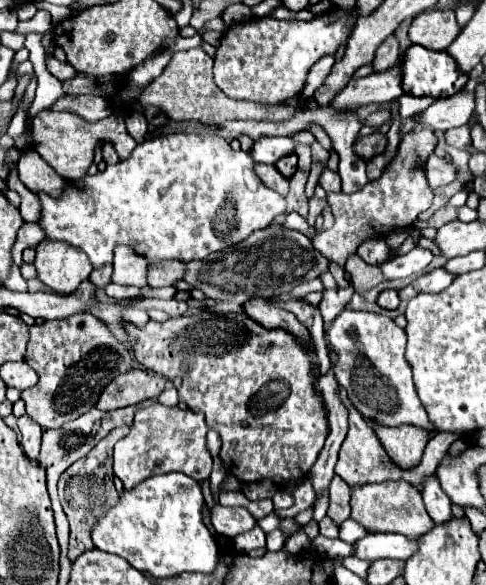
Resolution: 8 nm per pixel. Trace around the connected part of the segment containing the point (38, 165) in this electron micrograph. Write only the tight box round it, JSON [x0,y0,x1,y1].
[17,148,65,196]

